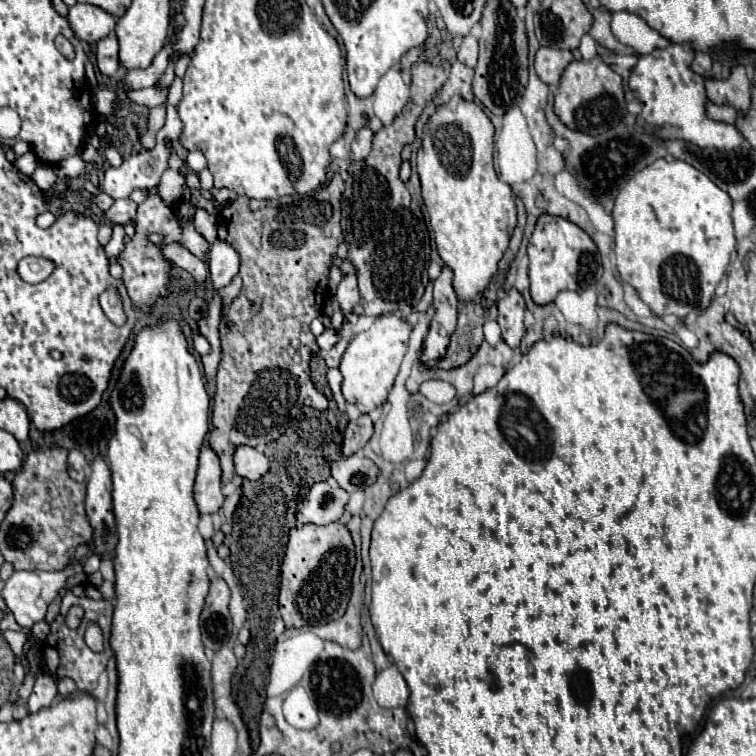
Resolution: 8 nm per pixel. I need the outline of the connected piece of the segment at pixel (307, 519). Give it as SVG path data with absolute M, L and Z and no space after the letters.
M329 478L317 482L309 492L297 502L297 522L299 524L329 524L343 516L349 494L339 488L339 484Z

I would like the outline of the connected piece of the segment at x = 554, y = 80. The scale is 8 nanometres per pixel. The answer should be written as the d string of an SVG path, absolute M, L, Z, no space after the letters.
M541 46L535 54L535 72L545 84L559 84L559 78L571 60L573 54L569 50Z

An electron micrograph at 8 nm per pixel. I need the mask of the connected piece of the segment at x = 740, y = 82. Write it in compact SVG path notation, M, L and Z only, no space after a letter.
M739 64L731 70L729 78L717 80L717 78L707 78L705 80L707 96L713 104L731 104L737 110L747 110L751 102L751 82L747 78L745 66Z

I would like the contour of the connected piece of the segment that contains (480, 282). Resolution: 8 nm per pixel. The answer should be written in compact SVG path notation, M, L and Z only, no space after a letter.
M459 98L455 106L437 104L435 112L423 126L421 148L417 152L417 172L421 178L421 194L431 218L439 256L453 270L453 286L461 300L473 300L491 280L497 262L509 246L509 238L517 224L517 208L509 184L497 178L493 168L493 132L495 126L481 106L473 100Z

